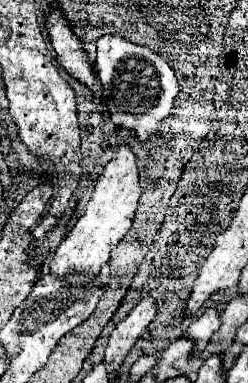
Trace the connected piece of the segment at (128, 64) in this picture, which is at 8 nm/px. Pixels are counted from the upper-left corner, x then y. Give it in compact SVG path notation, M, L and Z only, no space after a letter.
M105 34L97 40L94 66L103 89L109 89L109 96L115 102L115 112L109 112L109 118L123 128L133 130L137 138L147 142L153 128L175 106L179 80L173 68L167 64L167 60L155 56L153 50L113 34Z

